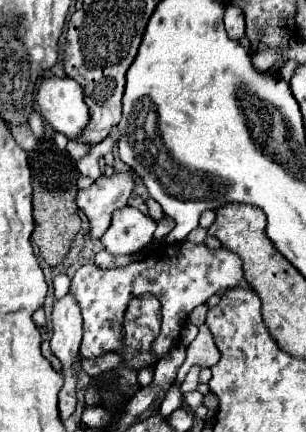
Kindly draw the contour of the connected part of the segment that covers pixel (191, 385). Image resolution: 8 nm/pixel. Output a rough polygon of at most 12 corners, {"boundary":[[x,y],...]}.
{"boundary":[[201,366],[189,370],[181,384],[183,394],[197,390]]}

